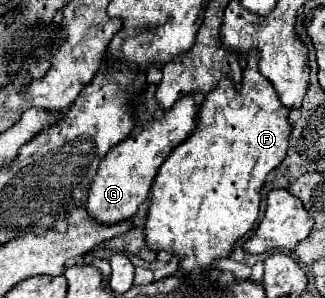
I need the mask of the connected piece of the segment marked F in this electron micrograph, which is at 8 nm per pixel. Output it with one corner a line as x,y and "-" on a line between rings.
249,52
247,66
243,68
241,90
235,92
231,78
223,78
215,92
207,94
197,114
197,124
189,138
181,142
159,168
151,186
149,212
145,222
145,242
155,252
171,252
179,256
179,272
199,280
211,270
211,264
233,252
235,242
253,228
261,188
267,174
279,166
287,152
287,140
291,126
287,122
289,110
281,104
271,82
257,68
257,52

